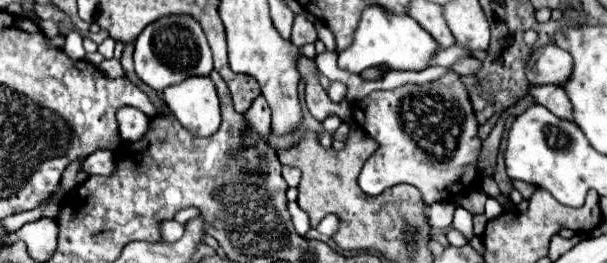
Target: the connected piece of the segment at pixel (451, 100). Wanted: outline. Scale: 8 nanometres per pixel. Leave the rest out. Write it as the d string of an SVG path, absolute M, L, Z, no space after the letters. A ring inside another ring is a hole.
M447 74L435 82L427 82L421 86L403 84L393 90L375 90L365 100L353 106L353 118L379 144L379 148L367 158L361 170L359 186L363 188L363 192L375 196L381 194L385 188L405 182L419 188L419 192L423 194L423 202L431 206L433 202L453 200L451 196L457 196L463 190L469 190L475 184L479 184L481 180L481 170L479 170L481 140L477 136L479 124L473 116L467 90L457 74Z

